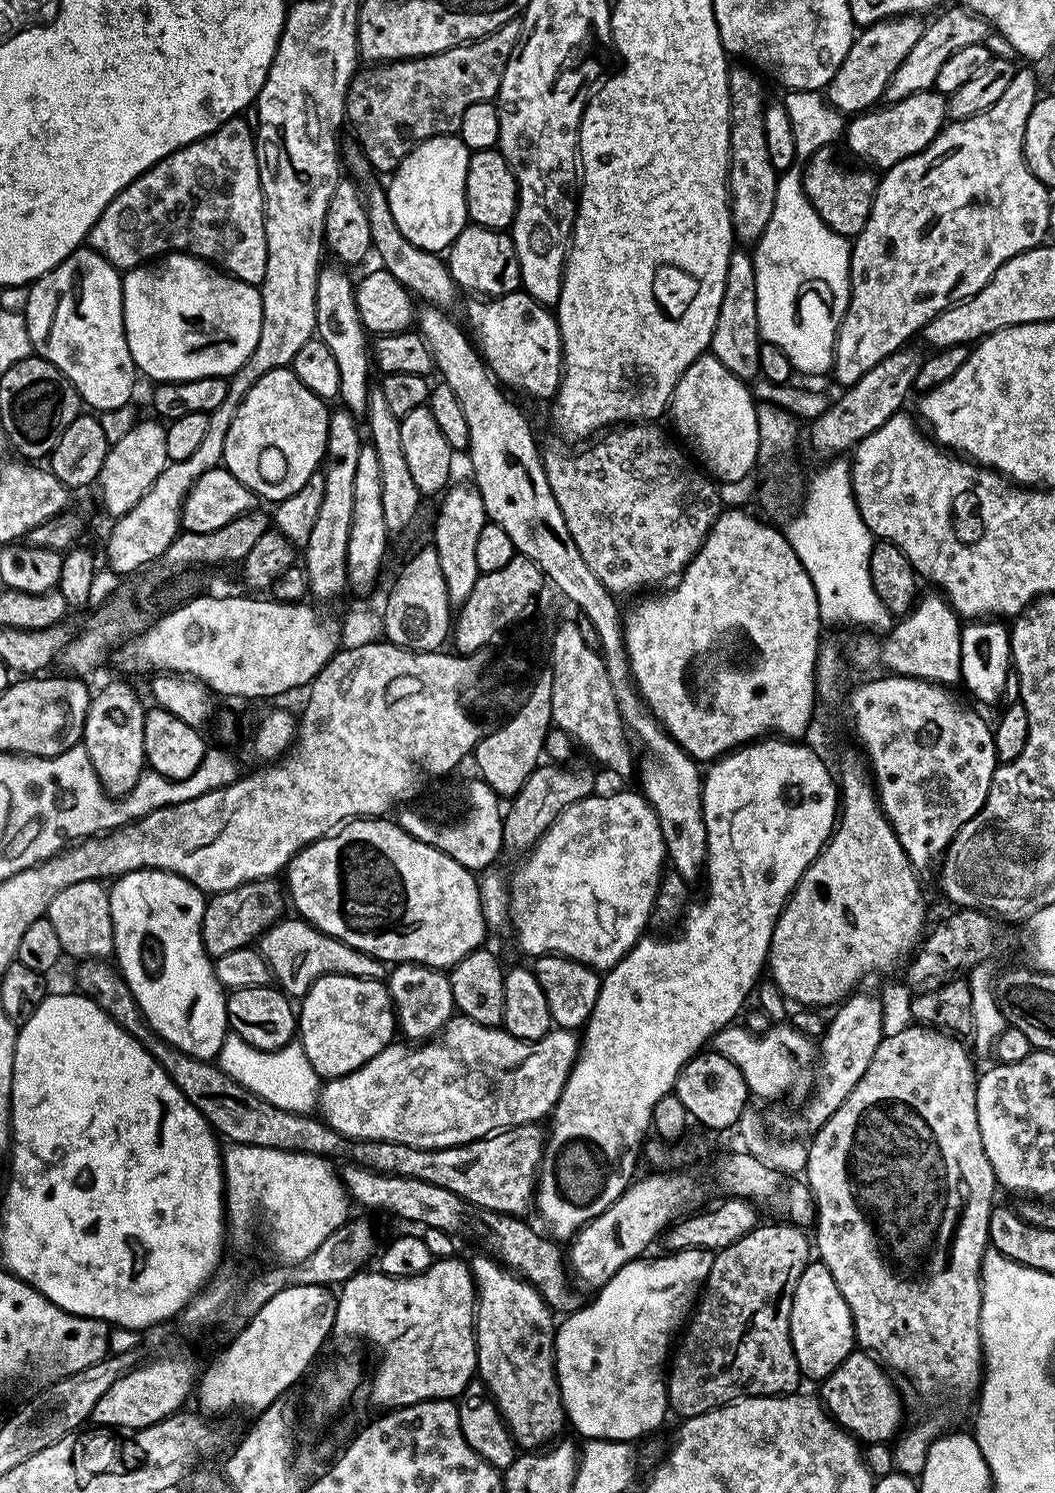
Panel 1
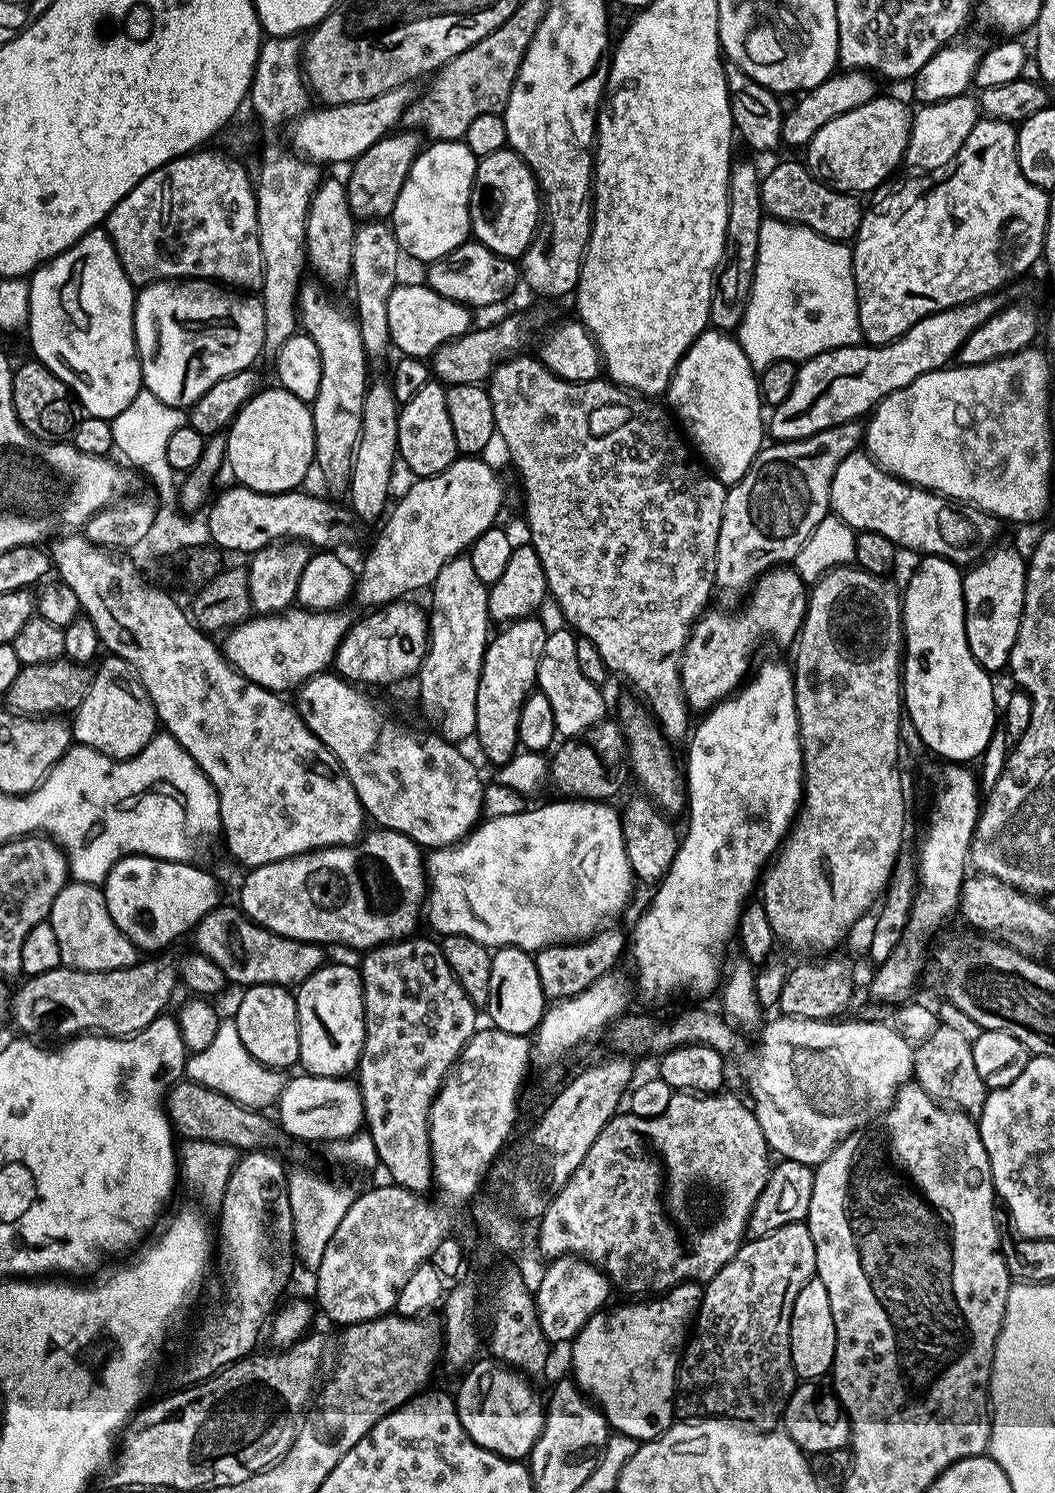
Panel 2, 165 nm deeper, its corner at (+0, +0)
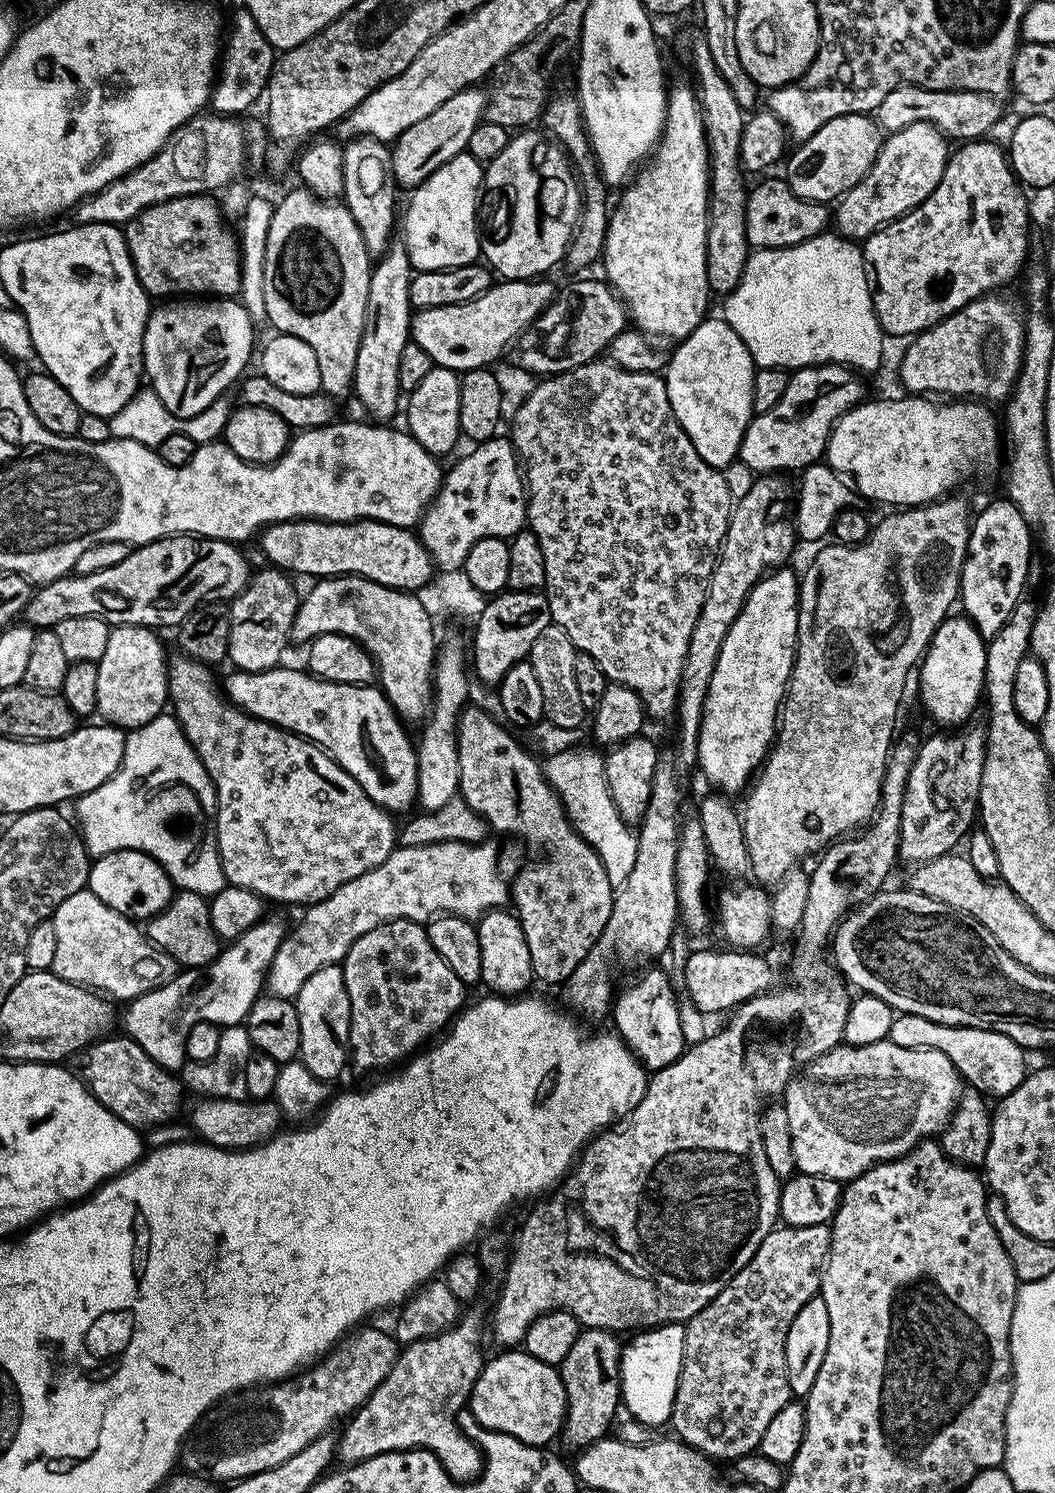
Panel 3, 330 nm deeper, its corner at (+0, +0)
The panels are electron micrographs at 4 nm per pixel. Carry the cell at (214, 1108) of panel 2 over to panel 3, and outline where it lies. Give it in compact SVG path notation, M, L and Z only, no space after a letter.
M108 1034L87 1044L71 1057L70 1064L110 1114L122 1118L132 1128L147 1130L156 1125L171 1124L180 1112L182 1084L171 1071L154 1062L138 1046L138 1042L127 1034Z

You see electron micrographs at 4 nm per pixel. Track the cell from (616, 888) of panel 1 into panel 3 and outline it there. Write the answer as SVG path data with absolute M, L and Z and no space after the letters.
M442 841L438 844L397 846L386 858L386 862L382 862L382 866L374 866L374 870L366 874L358 874L358 878L338 886L338 890L334 890L334 894L330 894L325 900L305 907L304 917L293 928L291 925L270 962L266 977L267 995L292 1000L300 993L310 974L322 970L322 966L340 964L350 946L354 946L354 942L358 942L358 938L362 938L366 930L374 930L374 926L388 920L427 922L437 914L447 914L476 922L486 912L503 909L510 900L510 880L509 877L504 877L504 872L500 869L499 850L490 843Z

